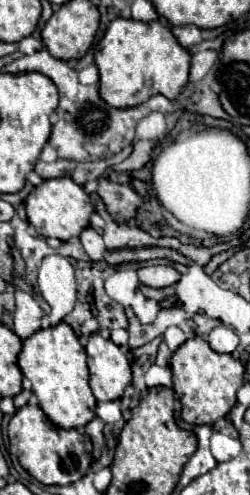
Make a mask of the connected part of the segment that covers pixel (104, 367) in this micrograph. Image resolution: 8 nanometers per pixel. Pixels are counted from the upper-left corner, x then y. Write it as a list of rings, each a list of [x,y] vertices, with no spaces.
[[[92,334],[86,344],[90,388],[96,400],[118,400],[132,382],[132,368],[126,354],[100,334]]]

